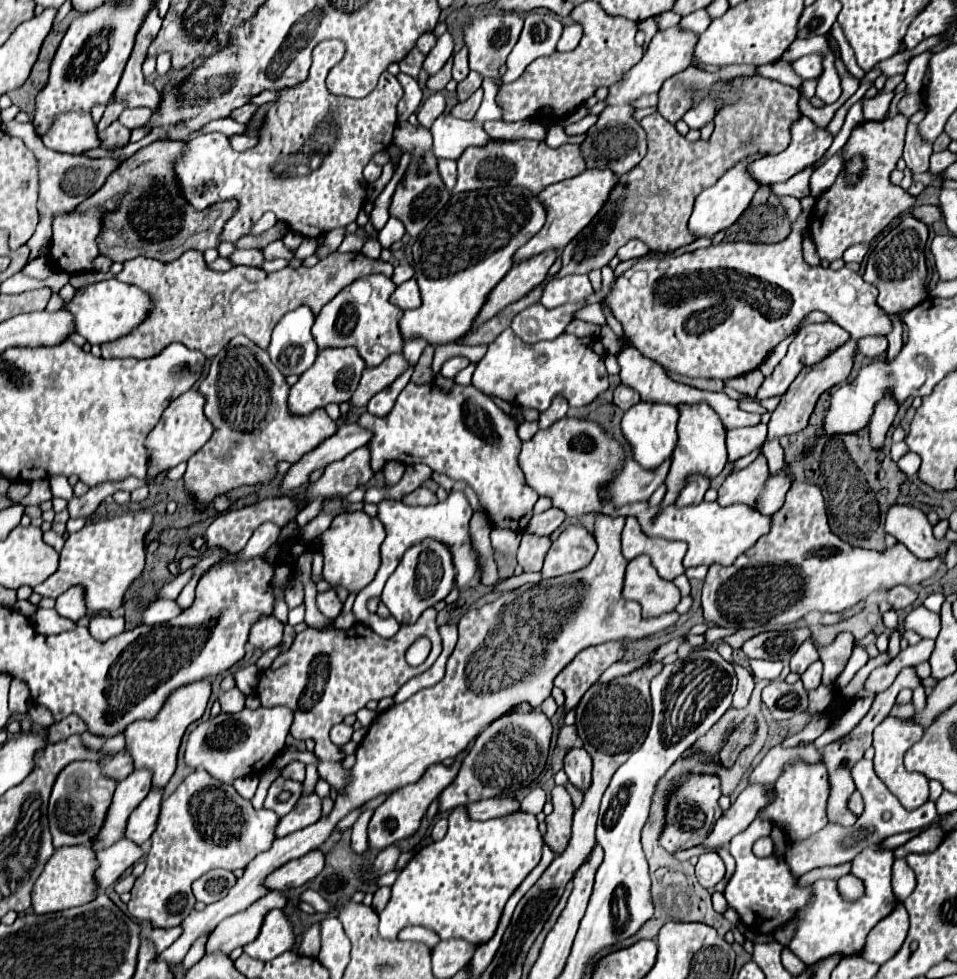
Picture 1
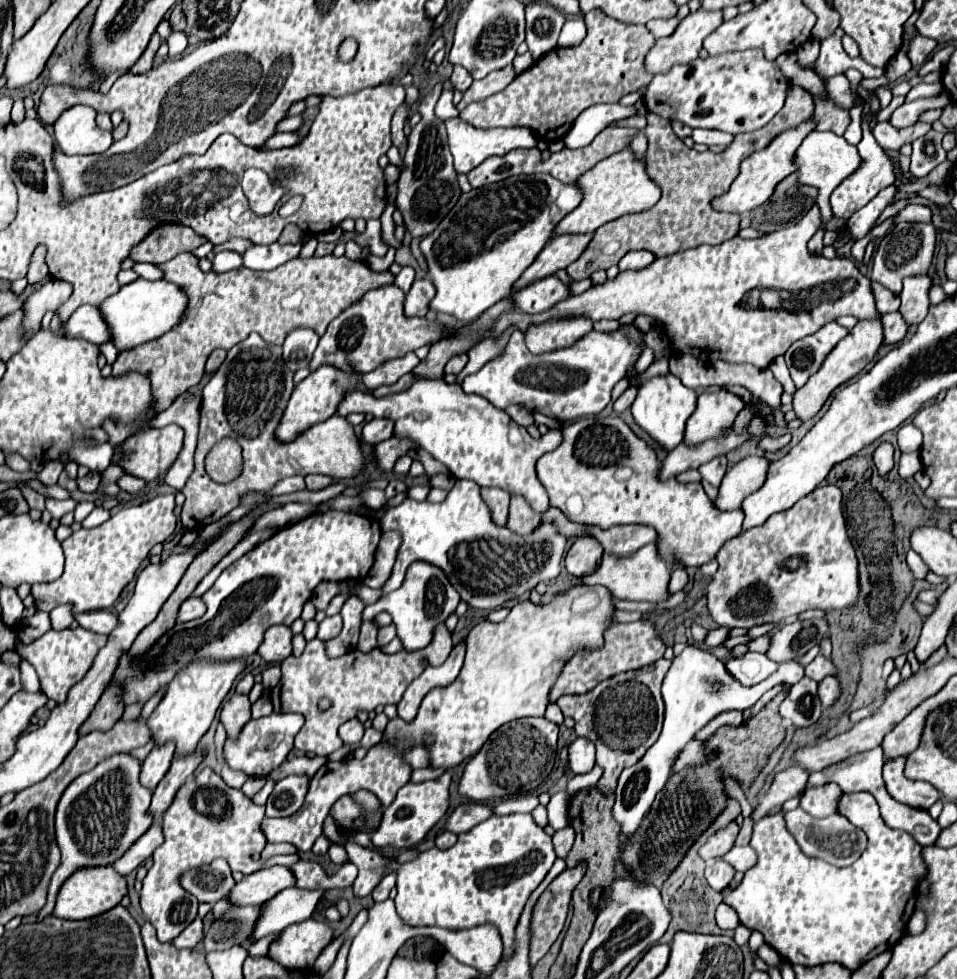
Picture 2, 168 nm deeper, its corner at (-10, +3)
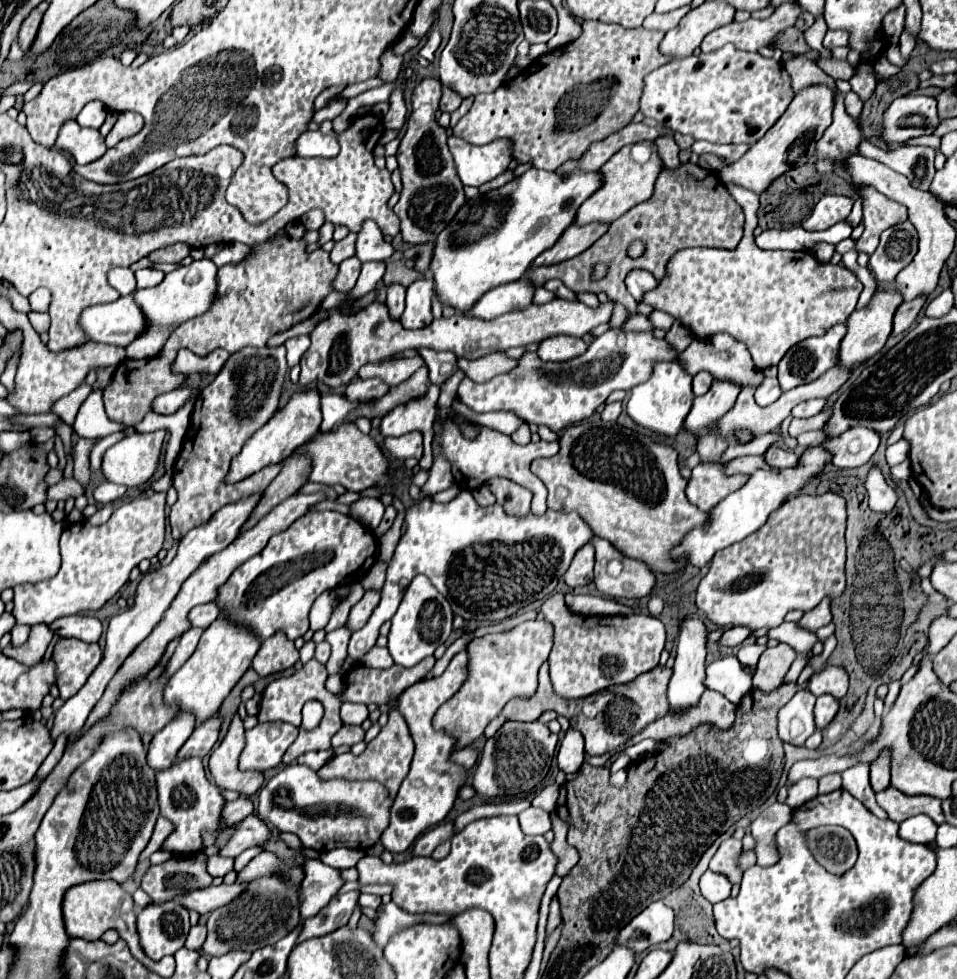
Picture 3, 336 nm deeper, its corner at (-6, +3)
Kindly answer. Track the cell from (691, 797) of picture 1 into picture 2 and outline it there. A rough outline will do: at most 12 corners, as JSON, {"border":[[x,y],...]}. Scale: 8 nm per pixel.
{"border":[[730,823],[700,849],[704,861],[724,857],[736,841],[738,825]]}

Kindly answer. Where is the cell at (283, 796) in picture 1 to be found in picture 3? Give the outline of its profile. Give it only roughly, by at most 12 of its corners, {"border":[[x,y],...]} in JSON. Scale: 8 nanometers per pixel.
{"border":[[284,767],[258,815],[320,853],[370,849],[388,827],[380,783]]}

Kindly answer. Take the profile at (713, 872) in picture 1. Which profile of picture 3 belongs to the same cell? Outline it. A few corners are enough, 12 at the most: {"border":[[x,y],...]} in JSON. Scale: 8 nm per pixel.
{"border":[[706,871],[700,877],[702,895],[710,903],[730,897],[728,877]]}

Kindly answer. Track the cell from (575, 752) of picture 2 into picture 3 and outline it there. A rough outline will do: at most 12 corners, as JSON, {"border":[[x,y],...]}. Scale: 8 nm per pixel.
{"border":[[570,729],[558,749],[558,767],[572,775],[586,755],[580,731]]}

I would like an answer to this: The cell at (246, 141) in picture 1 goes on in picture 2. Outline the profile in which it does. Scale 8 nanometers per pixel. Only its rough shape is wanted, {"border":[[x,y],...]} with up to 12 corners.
{"border":[[276,133],[268,139],[266,150],[298,145],[298,133]]}

